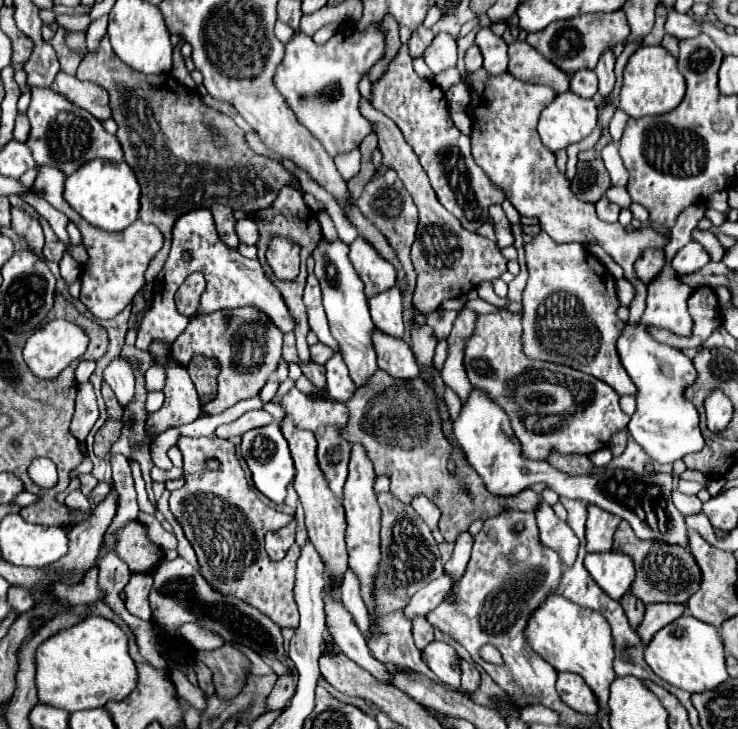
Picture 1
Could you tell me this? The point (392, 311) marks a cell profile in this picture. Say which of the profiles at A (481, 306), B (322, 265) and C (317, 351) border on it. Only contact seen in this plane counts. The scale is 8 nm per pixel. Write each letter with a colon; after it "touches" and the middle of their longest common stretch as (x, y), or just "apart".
A: apart
B: touches (370, 315)
C: apart

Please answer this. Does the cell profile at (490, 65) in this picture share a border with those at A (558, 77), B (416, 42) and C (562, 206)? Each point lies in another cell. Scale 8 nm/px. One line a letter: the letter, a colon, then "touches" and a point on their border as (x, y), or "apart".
A: touches (507, 58)
B: apart
C: touches (493, 74)

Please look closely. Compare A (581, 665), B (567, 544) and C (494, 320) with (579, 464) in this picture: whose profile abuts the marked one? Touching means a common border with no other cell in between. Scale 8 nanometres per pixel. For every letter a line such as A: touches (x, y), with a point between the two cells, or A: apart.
A: apart
B: apart
C: touches (565, 453)

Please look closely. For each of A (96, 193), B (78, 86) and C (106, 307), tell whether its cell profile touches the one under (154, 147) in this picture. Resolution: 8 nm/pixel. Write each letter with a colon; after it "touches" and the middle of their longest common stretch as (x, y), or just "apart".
A: touches (138, 185)
B: touches (99, 86)
C: touches (159, 249)

